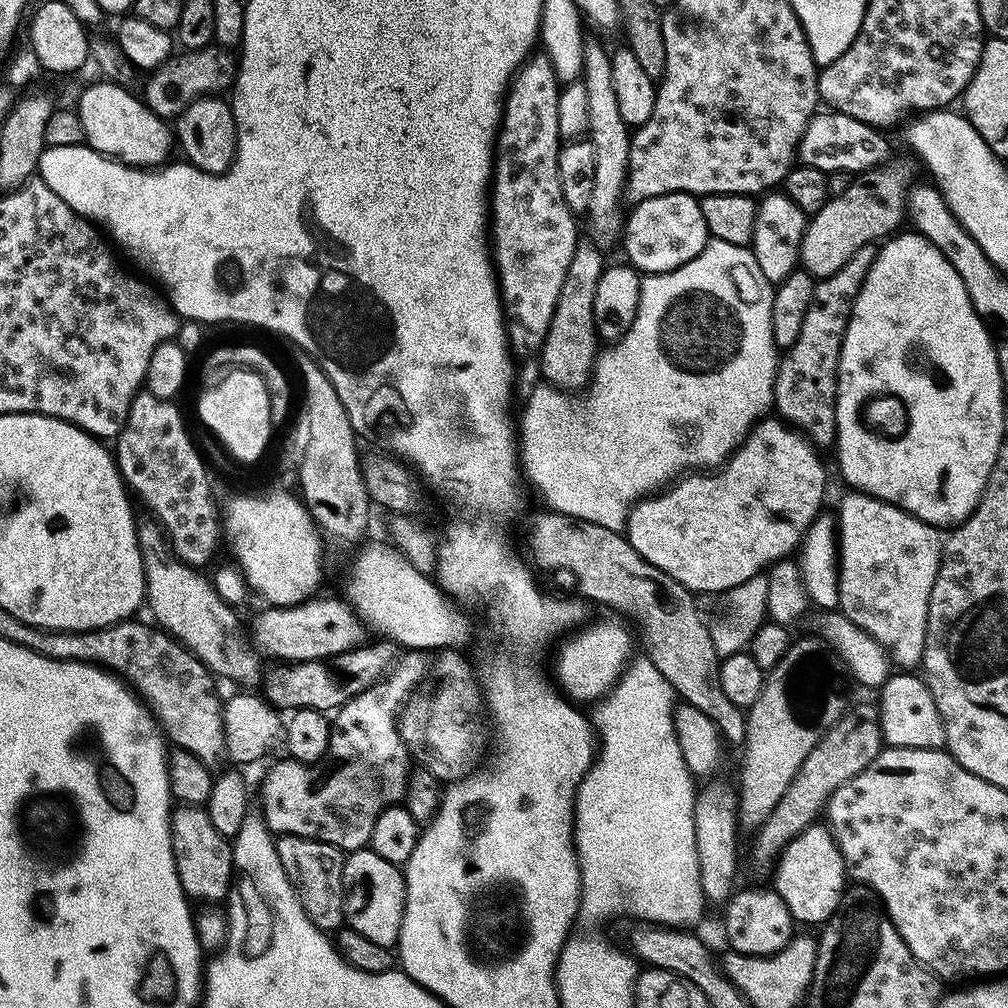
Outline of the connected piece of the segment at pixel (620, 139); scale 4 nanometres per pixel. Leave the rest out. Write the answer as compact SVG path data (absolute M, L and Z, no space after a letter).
M592 42L584 45L584 71L582 82L586 86L586 99L590 105L590 126L587 139L594 146L594 194L590 194L590 206L586 213L587 219L592 219L592 228L596 235L608 240L611 236L619 237L622 232L622 212L620 216L620 199L626 196L628 183L628 159L630 158L630 125L622 122L622 114L618 110L618 94L614 94L614 74L612 73L612 58L609 49Z

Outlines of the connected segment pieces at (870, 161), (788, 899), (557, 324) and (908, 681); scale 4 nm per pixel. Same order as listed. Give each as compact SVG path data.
M820 110L812 117L810 123L806 126L804 137L800 139L798 149L798 160L801 164L809 164L823 172L850 172L853 174L863 174L870 168L879 168L881 164L889 159L888 140L883 131L878 128L872 128L868 124L858 122L846 114L835 110Z
M823 823L811 824L796 835L780 851L780 859L774 865L776 884L774 891L790 910L793 921L822 926L838 910L846 887L844 859L838 850L831 830Z
M581 239L574 250L574 258L570 258L570 266L566 266L566 278L562 278L562 290L558 290L558 302L550 326L538 349L543 379L569 394L587 389L592 369L596 367L598 337L594 322L594 294L598 291L598 278L602 278L605 267L606 259L599 246Z
M904 670L899 674L889 675L888 681L878 689L878 707L880 709L880 733L884 735L884 743L889 748L939 748L945 747L944 727L938 714L938 706L934 706L934 694L930 694L927 684L919 675Z

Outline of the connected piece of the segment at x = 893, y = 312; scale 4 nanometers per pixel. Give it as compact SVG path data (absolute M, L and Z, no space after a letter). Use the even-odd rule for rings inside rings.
M908 230L905 236L896 234L887 241L885 248L881 247L872 263L870 274L866 274L862 290L854 302L852 317L844 335L844 345L840 351L840 375L836 381L836 442L834 452L840 455L840 472L848 483L849 489L864 492L879 500L897 504L911 516L916 516L922 522L933 526L948 524L955 526L971 516L980 501L988 475L1000 453L1001 444L1005 443L1004 436L1004 397L1002 378L999 377L998 358L994 337L988 333L985 321L982 319L972 299L966 294L966 286L950 266L950 262L931 244L927 238Z

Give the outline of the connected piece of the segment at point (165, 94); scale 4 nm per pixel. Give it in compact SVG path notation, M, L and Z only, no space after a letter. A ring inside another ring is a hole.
M219 46L199 48L196 52L177 51L166 62L147 73L148 81L145 84L143 81L142 84L144 105L164 121L171 121L180 115L185 106L194 102L197 96L215 96L223 93L223 88L231 89L236 79L237 67L237 57L229 49Z

